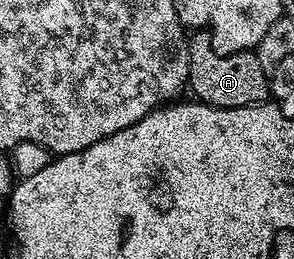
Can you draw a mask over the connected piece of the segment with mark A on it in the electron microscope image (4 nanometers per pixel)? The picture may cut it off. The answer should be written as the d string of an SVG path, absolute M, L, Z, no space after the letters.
M198 31L189 38L190 80L188 89L204 105L217 109L235 109L249 105L261 105L271 96L268 74L260 67L257 52L220 55L214 49L214 42L205 32Z

